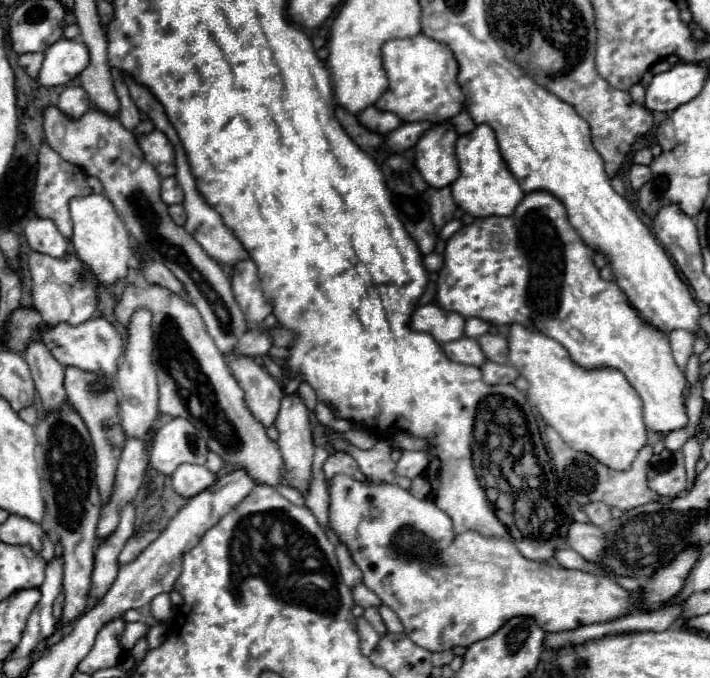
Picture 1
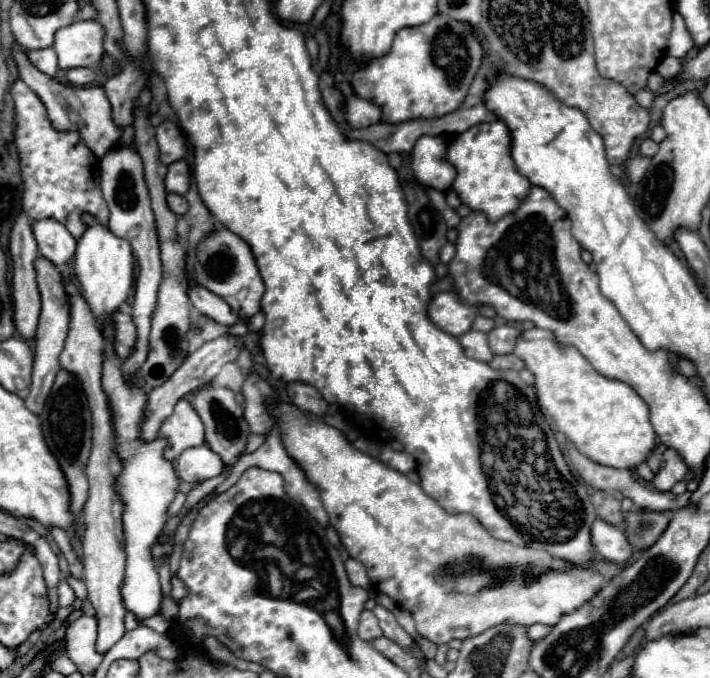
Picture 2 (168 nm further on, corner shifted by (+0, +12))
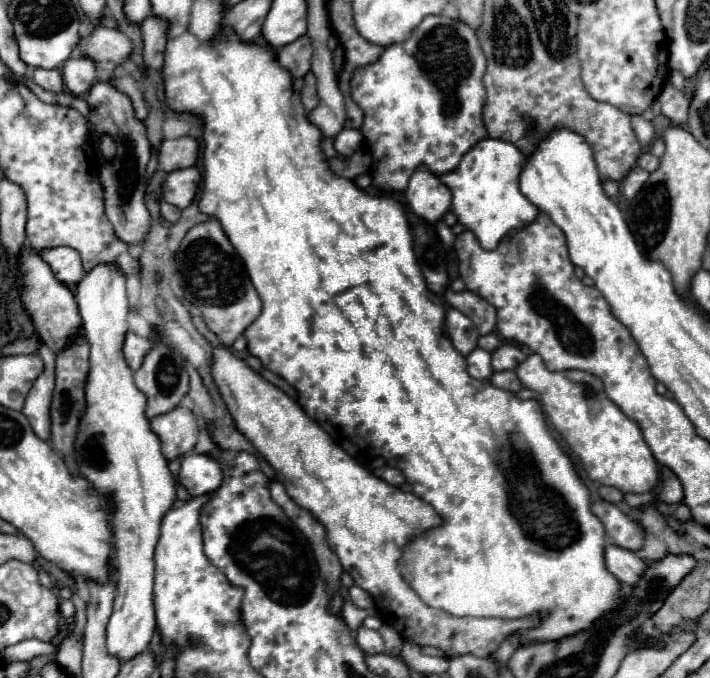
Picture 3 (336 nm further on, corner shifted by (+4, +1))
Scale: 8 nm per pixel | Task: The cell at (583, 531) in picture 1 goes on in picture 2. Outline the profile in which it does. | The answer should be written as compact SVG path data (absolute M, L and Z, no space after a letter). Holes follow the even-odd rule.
M596 518L592 524L592 544L600 558L616 562L616 564L626 564L634 550L626 538L626 532L618 526L606 524L604 520Z

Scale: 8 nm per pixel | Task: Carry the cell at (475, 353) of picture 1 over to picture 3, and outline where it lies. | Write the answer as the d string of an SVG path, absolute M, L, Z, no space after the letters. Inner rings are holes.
M476 347L468 357L466 357L468 373L474 379L488 379L492 375L492 365L490 365L490 351L484 351Z

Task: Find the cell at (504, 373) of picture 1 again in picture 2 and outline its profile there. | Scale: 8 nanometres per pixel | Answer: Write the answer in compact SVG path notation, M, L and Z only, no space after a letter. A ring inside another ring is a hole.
M506 354L506 356L494 356L490 366L496 368L496 370L516 370L516 372L520 372L524 368L524 362L514 354Z

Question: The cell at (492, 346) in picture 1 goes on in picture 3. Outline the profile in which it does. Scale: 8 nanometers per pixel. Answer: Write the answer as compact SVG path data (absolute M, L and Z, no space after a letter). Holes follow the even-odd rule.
M500 343L500 347L496 351L492 351L492 367L494 371L506 371L506 369L514 369L520 361L524 361L526 355L520 351L518 345L514 343Z

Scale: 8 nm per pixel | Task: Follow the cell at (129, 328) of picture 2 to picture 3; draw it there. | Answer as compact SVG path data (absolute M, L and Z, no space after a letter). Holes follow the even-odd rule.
M128 331L126 341L124 341L124 359L126 359L128 367L136 371L144 359L144 355L150 351L150 347L152 347L152 343L148 339L138 337L136 333Z

